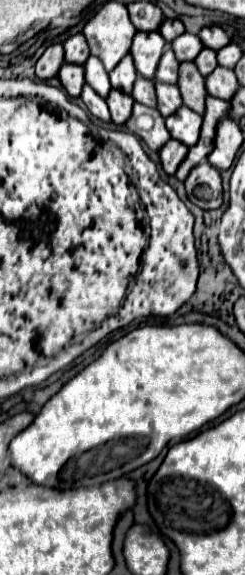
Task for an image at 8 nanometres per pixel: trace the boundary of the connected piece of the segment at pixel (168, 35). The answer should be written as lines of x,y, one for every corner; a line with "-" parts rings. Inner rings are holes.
165,19
165,23
161,25
161,31
159,33
163,35
163,39
167,43
171,43
175,37
179,37
179,35
185,33
185,25
179,19

